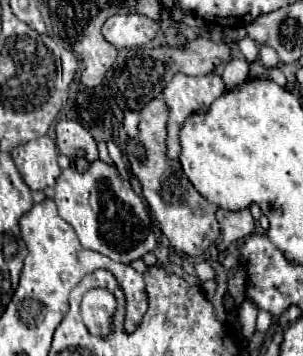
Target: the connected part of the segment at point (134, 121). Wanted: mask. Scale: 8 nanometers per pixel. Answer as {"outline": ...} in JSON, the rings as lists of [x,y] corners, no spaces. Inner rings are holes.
{"outline":[[[125,112],[125,120],[123,120],[123,126],[127,130],[127,134],[133,138],[137,136],[137,126],[139,126],[139,114],[137,112]]]}

